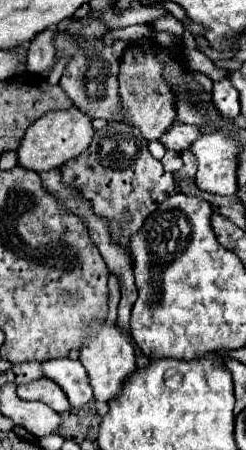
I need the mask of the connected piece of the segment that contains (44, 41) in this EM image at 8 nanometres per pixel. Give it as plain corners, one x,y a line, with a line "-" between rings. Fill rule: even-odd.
44,30
34,36
28,46
28,70
34,74
46,74
54,64
54,48
52,48
52,30

